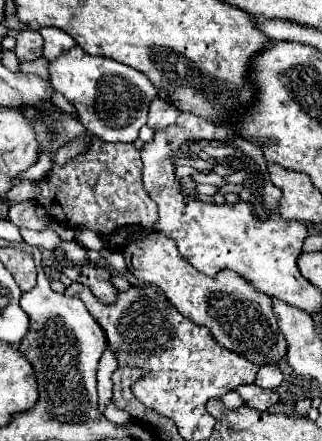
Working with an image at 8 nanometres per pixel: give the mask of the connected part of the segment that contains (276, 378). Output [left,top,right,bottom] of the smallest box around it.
[254,365,282,389]

